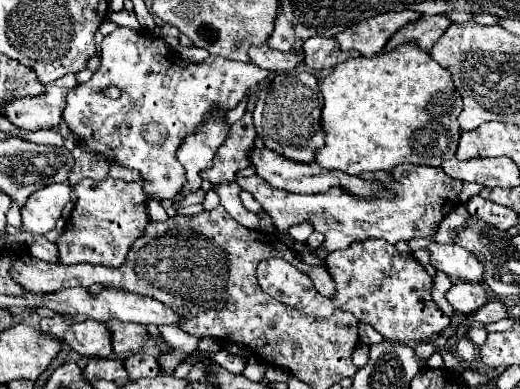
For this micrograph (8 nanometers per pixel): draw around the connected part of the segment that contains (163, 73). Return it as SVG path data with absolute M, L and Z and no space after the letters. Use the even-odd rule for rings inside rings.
M118 27L106 35L100 43L100 53L102 65L92 79L70 89L64 121L86 149L102 153L108 161L138 169L146 181L146 193L156 199L176 197L186 183L184 169L174 157L182 141L202 127L208 113L214 109L228 113L244 99L252 85L258 85L270 75L268 69L258 69L254 63L236 63L214 55L202 63L184 61L162 37L130 27ZM106 85L118 85L122 91L120 99L104 97L100 89ZM148 123L160 123L166 129L162 143L148 143L144 139L144 127Z

